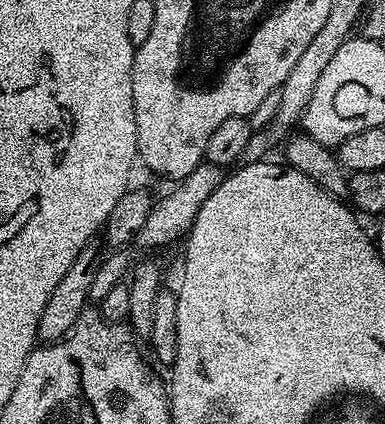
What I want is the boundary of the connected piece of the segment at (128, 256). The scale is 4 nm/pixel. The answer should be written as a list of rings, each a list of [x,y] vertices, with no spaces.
[[[202,162],[187,177],[178,181],[171,192],[167,193],[163,198],[157,198],[150,210],[149,217],[145,222],[141,232],[134,237],[132,245],[126,248],[119,248],[111,252],[100,261],[97,275],[93,278],[93,287],[90,288],[90,301],[98,304],[105,298],[106,293],[115,287],[130,273],[130,269],[135,265],[138,256],[137,250],[149,250],[153,246],[165,246],[188,233],[192,224],[195,222],[196,214],[200,210],[205,200],[213,194],[223,179],[223,172],[208,162]]]

